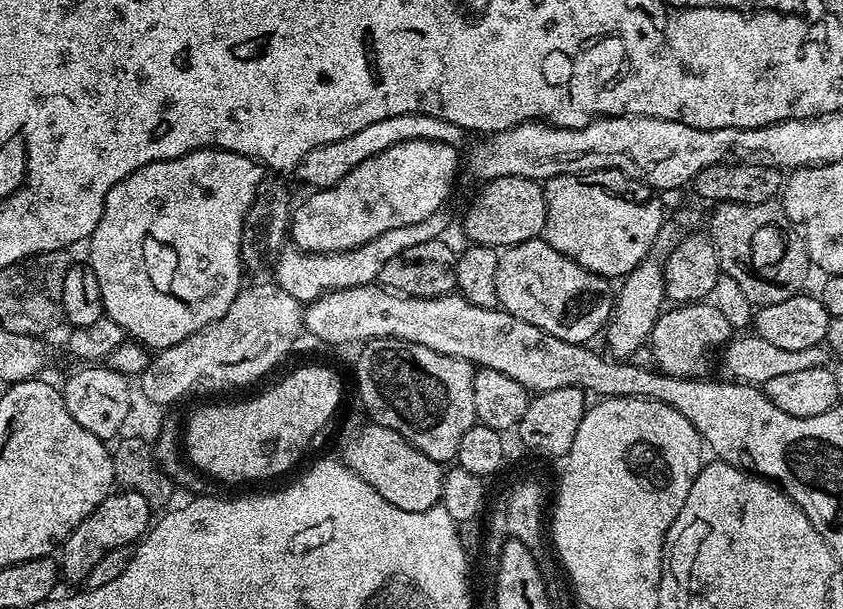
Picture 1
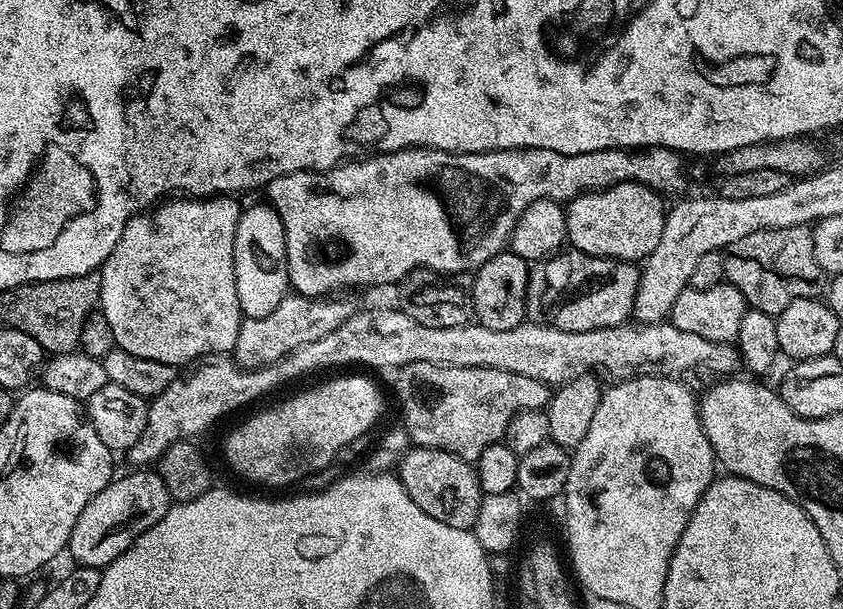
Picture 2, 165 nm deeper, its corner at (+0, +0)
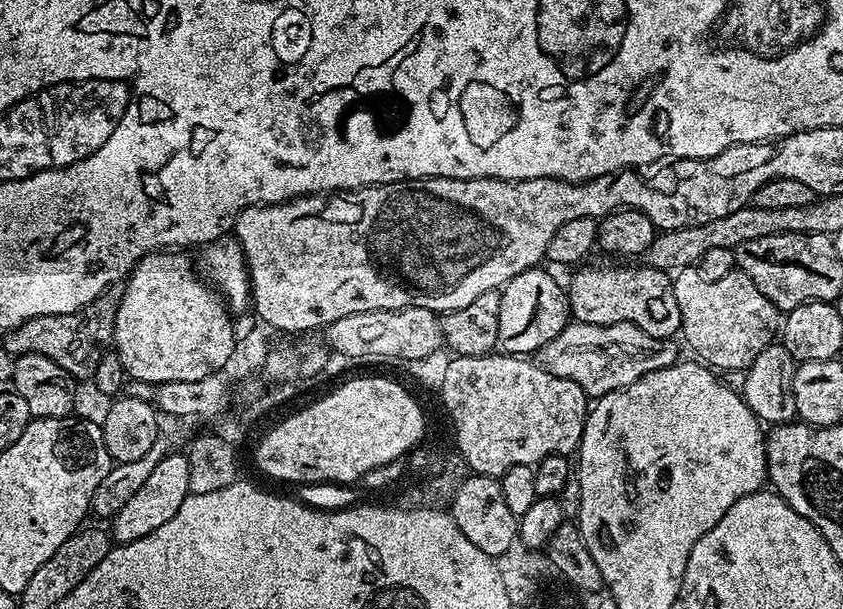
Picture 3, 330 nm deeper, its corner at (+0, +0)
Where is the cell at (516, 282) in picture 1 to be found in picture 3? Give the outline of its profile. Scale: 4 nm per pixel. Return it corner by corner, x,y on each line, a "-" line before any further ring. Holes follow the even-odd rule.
639,266
640,268
584,268
581,267
579,270
581,272
576,272
572,276
572,281
567,281
566,284
566,299
568,302
568,311
570,313
571,319
578,324
597,324
598,326
606,326
607,324
633,324
634,326
638,326
638,330
646,330
646,334
650,334
654,338
662,338
663,340
671,340
673,337
680,332
680,310
678,308
678,298
674,298
674,286
672,285
672,276
669,273
663,272
662,270
658,270
657,268
649,268
647,266

